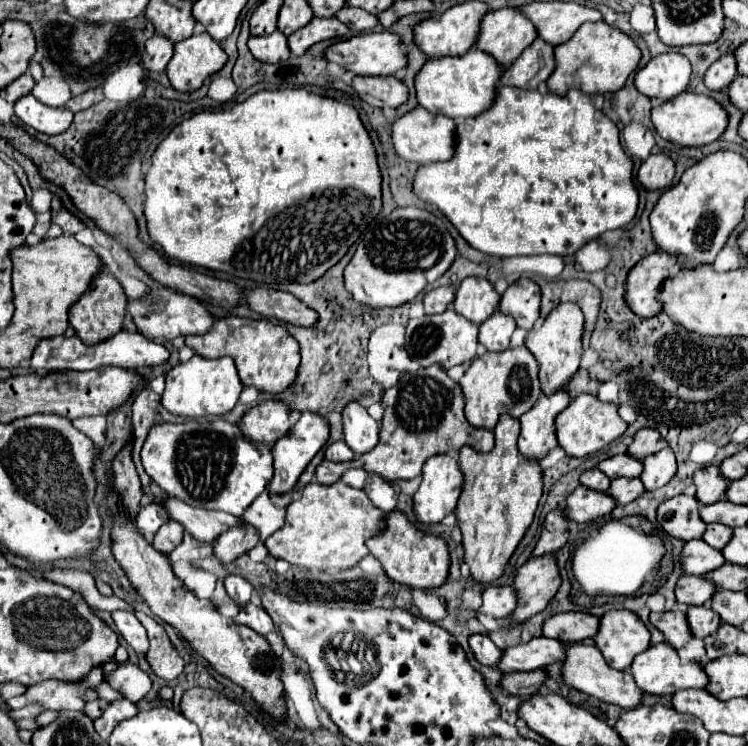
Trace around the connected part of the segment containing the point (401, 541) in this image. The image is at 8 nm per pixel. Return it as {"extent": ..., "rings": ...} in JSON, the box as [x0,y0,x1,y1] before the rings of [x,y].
{"extent":[366,510,450,588],"rings":[[[394,510],[384,516],[384,532],[372,536],[366,546],[372,556],[376,556],[390,580],[410,586],[410,588],[436,588],[444,584],[450,566],[448,542],[442,536],[426,534],[418,530],[404,512]]]}

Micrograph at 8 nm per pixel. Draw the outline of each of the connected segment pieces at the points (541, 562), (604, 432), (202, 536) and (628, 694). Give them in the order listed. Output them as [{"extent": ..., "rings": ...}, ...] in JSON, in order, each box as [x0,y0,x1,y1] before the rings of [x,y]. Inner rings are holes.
[{"extent":[508,556,560,626],"rings":[[[538,556],[526,560],[514,576],[518,606],[508,616],[512,626],[518,626],[528,618],[532,618],[534,614],[542,612],[556,594],[558,586],[560,586],[560,572],[554,556],[542,556],[542,558]]]},{"extent":[556,394,628,458],"rings":[[[580,394],[572,400],[572,404],[556,418],[556,436],[560,446],[566,450],[568,456],[582,458],[586,454],[598,452],[612,440],[620,438],[626,432],[628,424],[618,416],[618,404],[608,404],[598,400],[592,394]]]},{"extent":[162,496,242,542],"rings":[[[174,496],[164,498],[162,506],[166,508],[166,512],[172,520],[180,522],[186,528],[186,532],[196,536],[196,540],[204,540],[204,542],[212,542],[216,536],[220,536],[228,528],[242,524],[242,520],[232,514],[192,508],[188,504],[184,504],[182,500],[176,500]]]},{"extent":[562,644,642,710],"rings":[[[570,644],[566,648],[566,658],[562,664],[562,680],[566,686],[570,686],[578,692],[584,692],[584,694],[594,696],[594,698],[608,702],[608,704],[616,704],[624,710],[638,706],[638,702],[642,698],[640,688],[636,688],[636,682],[632,680],[632,674],[628,670],[620,672],[620,670],[608,668],[608,664],[604,662],[604,656],[600,656],[600,652],[596,652],[596,646]]]}]

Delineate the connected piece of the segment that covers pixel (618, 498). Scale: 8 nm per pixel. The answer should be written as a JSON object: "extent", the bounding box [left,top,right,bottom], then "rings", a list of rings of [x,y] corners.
{"extent":[606,478,644,504],"rings":[[[616,478],[616,480],[612,480],[612,484],[606,490],[606,494],[610,494],[616,504],[628,504],[628,502],[636,500],[638,496],[642,496],[644,488],[642,488],[638,478],[632,478],[632,480]]]}

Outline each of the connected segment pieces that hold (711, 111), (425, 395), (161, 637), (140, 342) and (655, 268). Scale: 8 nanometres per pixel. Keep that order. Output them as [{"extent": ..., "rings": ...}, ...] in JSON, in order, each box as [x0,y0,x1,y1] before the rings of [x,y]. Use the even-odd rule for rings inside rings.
[{"extent":[652,92,728,146],"rings":[[[682,92],[680,96],[664,102],[662,106],[656,106],[652,110],[652,122],[658,130],[658,134],[674,144],[702,146],[702,144],[710,144],[722,136],[722,132],[728,126],[728,114],[714,98],[708,98],[704,94],[694,94],[694,92]]]},{"extent":[316,364,494,484],"rings":[[[438,364],[418,368],[414,374],[402,374],[396,386],[388,388],[382,396],[384,418],[380,424],[380,442],[358,460],[328,462],[322,460],[316,468],[320,484],[338,482],[348,468],[362,468],[376,472],[384,480],[412,480],[420,476],[424,462],[440,452],[458,452],[464,444],[488,452],[494,448],[494,434],[486,428],[474,428],[464,418],[464,396],[460,386]]]},{"extent":[135,612,184,682],"rings":[[[136,612],[135,615],[147,631],[150,647],[146,652],[146,660],[152,672],[166,682],[176,680],[184,670],[184,658],[176,652],[165,629],[155,619],[143,612]]]},{"extent":[32,330,170,374],"rings":[[[122,330],[116,336],[104,340],[96,346],[86,346],[76,336],[46,338],[34,350],[32,368],[42,374],[52,372],[52,370],[94,370],[94,368],[102,368],[102,366],[120,366],[126,370],[138,370],[138,368],[152,368],[152,366],[164,364],[168,358],[170,358],[170,352],[162,344],[146,340],[138,332]]]},{"extent":[626,250,676,318],"rings":[[[658,250],[644,256],[632,268],[626,280],[626,300],[632,312],[636,312],[636,316],[652,318],[662,310],[662,302],[658,302],[656,296],[674,264],[676,256]]]}]

